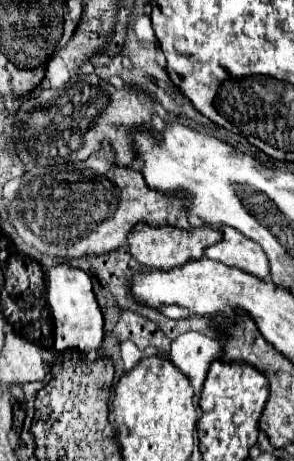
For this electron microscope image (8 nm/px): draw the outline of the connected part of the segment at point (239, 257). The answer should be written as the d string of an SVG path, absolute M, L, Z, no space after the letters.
M228 225L220 227L220 231L222 231L222 239L216 245L204 249L204 257L242 269L260 279L268 275L268 259L260 249L260 245L246 239L240 231Z

